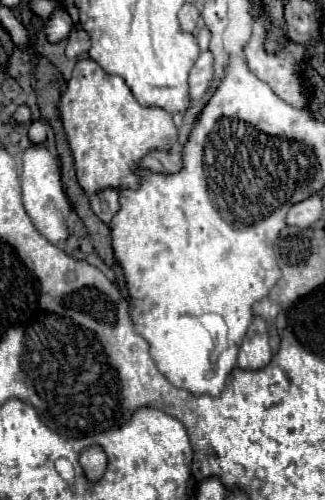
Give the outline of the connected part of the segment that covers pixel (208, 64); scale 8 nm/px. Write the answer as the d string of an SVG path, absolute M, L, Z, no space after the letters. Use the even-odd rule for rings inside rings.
M203 50L189 72L189 98L195 100L203 96L209 90L211 78L213 78L213 58L209 50Z

